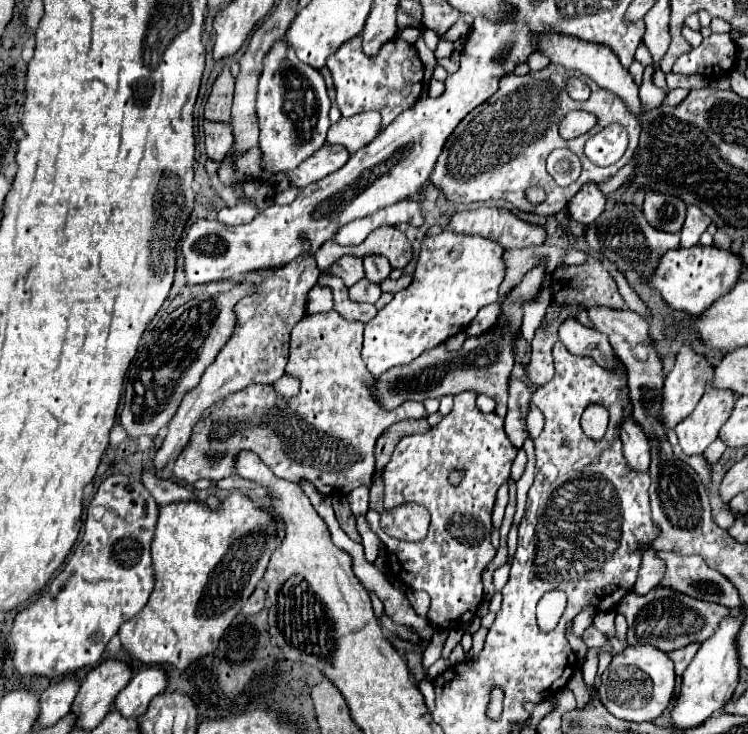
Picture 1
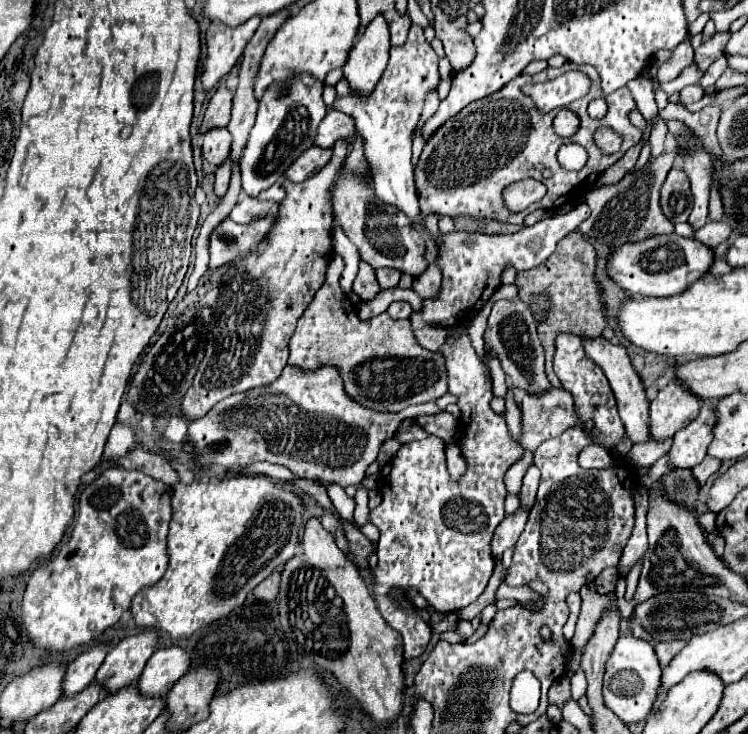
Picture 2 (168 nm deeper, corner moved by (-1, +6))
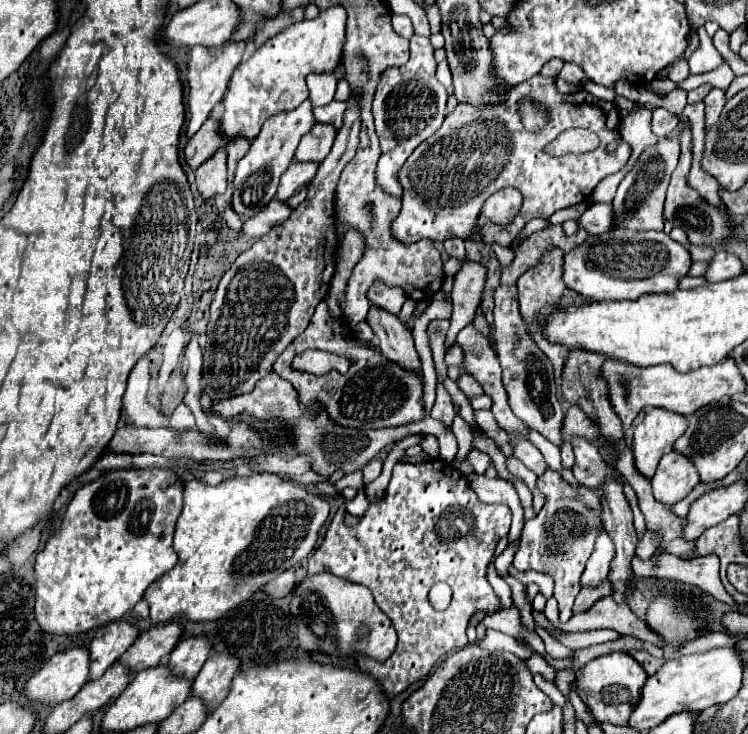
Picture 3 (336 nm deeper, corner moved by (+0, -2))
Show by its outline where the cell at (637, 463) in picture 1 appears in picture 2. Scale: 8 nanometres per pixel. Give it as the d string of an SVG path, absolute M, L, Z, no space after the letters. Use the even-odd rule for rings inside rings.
M582 337L582 347L584 347L584 353L586 357L590 357L606 375L606 379L610 381L610 387L616 395L616 401L618 401L618 413L620 413L620 419L624 423L624 429L626 429L626 435L632 443L646 443L650 441L650 425L648 425L648 397L646 397L646 391L644 391L644 385L642 385L642 379L638 377L638 373L634 371L632 363L630 363L630 357L626 353L626 349L622 345L612 345L608 339L604 337L598 337L598 339L586 339Z

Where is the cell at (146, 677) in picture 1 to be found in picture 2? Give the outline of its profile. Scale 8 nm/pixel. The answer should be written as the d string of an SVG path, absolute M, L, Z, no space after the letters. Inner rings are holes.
M178 647L158 649L146 663L140 679L138 691L142 697L162 697L170 691L170 687L186 673L190 665L188 653Z

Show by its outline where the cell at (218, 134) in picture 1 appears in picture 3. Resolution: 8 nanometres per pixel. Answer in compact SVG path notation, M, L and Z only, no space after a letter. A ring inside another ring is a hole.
M219 149L211 159L207 159L205 165L201 165L195 171L197 189L203 199L211 199L213 195L221 195L227 189L227 159L225 149Z

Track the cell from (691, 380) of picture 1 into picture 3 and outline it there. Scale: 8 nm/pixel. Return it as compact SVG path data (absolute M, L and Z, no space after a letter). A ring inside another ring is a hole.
M661 409L647 411L643 423L635 427L631 447L635 467L643 477L653 479L659 459L671 451L673 439L677 439L681 431L685 431L685 417Z

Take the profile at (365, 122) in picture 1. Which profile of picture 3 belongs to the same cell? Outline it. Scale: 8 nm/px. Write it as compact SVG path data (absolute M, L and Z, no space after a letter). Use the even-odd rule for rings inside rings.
M317 123L309 133L305 133L301 137L301 143L299 143L293 159L301 161L301 163L305 163L305 161L321 163L327 157L327 153L331 151L335 135L337 135L335 127Z

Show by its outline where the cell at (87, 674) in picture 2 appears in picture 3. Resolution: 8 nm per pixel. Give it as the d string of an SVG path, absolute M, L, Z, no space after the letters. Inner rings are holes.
M113 621L97 629L91 649L91 671L89 681L101 677L139 637L139 629L127 621Z

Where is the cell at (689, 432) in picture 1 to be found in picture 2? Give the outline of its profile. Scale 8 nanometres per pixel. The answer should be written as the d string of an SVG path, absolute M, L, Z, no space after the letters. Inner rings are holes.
M716 399L702 401L702 409L698 417L690 421L686 427L682 427L680 431L676 431L674 443L668 451L670 467L692 469L694 465L698 465L704 459L708 445L712 443L712 435L714 435L714 425L716 425L714 405L716 403L718 403Z

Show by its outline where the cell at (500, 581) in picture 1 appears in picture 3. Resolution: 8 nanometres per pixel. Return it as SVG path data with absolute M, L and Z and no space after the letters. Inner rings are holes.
M473 473L469 477L471 487L475 489L477 497L485 503L505 503L511 507L513 511L513 523L511 523L511 531L509 531L509 543L515 541L521 535L523 529L523 507L521 501L517 497L517 491L511 483L503 481L503 479L489 479L489 477L481 477L477 473Z

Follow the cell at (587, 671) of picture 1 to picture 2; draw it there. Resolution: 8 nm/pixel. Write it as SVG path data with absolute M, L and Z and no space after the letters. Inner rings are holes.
M578 669L574 675L572 675L572 699L578 701L584 693L586 693L586 677L584 677L584 671Z

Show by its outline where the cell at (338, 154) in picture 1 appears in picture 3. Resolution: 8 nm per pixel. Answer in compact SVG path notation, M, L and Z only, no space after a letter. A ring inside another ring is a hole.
M291 163L289 169L285 171L285 175L281 177L277 199L279 201L287 201L299 189L309 185L313 181L315 173L317 173L317 167L319 167L317 163Z

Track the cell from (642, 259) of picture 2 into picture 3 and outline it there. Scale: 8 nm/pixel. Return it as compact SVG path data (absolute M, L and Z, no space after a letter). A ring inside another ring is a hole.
M613 229L605 235L589 235L587 241L563 255L563 283L567 289L593 301L637 299L637 295L645 293L675 291L689 267L689 251L665 231Z

